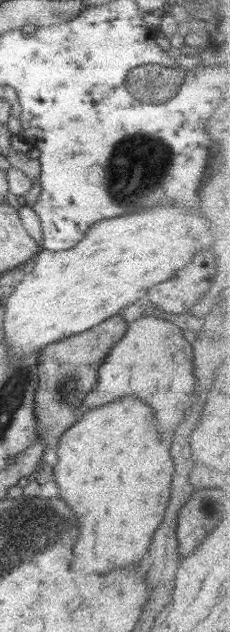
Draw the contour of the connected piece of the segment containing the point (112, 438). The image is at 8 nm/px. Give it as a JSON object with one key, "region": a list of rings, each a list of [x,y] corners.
{"region":[[[128,396],[94,408],[62,433],[57,446],[58,463],[53,466],[52,479],[60,486],[60,498],[64,498],[68,508],[80,520],[80,534],[86,534],[78,536],[74,544],[74,556],[80,556],[82,560],[80,568],[84,572],[106,574],[116,568],[138,564],[150,548],[154,530],[164,520],[164,512],[170,500],[170,476],[174,472],[172,458],[156,432],[150,406]]]}

